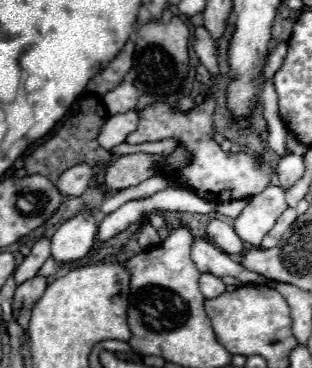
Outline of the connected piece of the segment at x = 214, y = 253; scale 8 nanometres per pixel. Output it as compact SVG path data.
M200 237L194 239L194 243L192 243L192 261L194 261L194 265L198 267L200 273L212 273L216 277L232 275L244 285L246 283L258 283L258 285L274 287L274 283L270 279L246 269L242 263L236 263L228 253L224 253L220 247L216 247L208 239L200 239Z

